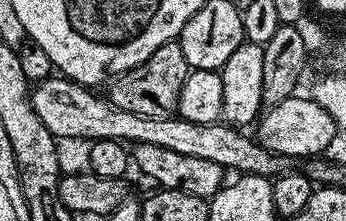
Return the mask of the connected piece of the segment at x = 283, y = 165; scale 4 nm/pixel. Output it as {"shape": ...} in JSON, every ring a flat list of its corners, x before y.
{"shape":[[52,76,38,83,31,91,31,103,44,120,53,121,56,135,76,134,90,138,118,138,128,140,135,138,136,143,161,144,175,152,187,156,204,157,221,164,224,169,237,170,239,174,260,175,263,178,276,178,282,174,292,173,298,167,298,159,273,153,265,149,254,137,247,137,244,131,223,122,213,125,193,124,178,116,170,118,154,118,153,116,137,116,137,112,125,112,125,108,117,108,106,97,98,98,94,89,73,82,66,76]]}

